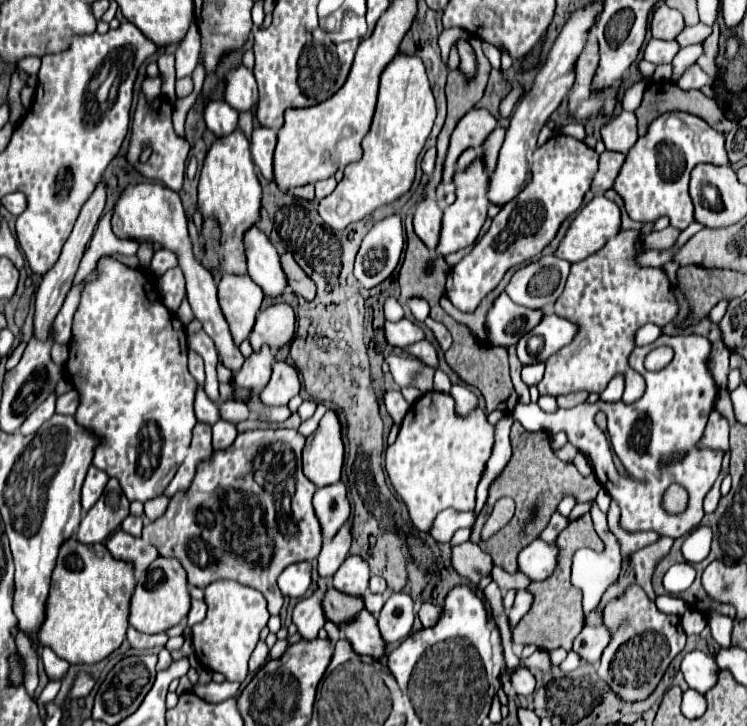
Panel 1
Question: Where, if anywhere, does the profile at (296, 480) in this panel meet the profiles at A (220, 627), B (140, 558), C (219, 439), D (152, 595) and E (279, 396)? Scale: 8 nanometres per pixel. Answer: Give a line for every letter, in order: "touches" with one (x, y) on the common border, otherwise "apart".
A: touches (245, 585)
B: touches (151, 544)
C: touches (229, 446)
D: touches (180, 564)
E: apart

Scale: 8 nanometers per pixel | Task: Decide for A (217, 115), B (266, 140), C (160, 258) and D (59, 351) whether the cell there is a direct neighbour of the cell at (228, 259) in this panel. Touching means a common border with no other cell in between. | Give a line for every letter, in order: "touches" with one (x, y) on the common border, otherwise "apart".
A: touches (228, 133)
B: touches (251, 157)
C: apart
D: apart

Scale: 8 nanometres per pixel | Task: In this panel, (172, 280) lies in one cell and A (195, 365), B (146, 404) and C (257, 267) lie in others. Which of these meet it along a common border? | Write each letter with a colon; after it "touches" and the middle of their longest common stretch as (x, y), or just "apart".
A: apart
B: touches (161, 298)
C: apart

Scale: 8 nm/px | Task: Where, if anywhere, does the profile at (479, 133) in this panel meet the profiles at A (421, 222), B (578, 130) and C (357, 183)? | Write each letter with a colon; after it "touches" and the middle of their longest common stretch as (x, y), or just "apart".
A: touches (436, 199)
B: apart
C: apart

